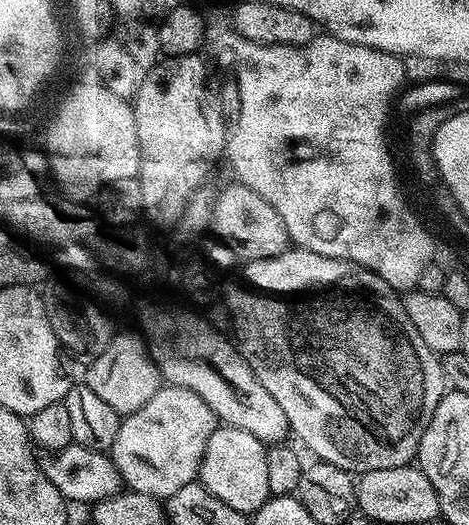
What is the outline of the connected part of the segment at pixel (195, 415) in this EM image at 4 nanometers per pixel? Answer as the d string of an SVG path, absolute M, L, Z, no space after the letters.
M160 385L159 391L137 412L126 415L119 423L117 440L113 440L109 451L119 475L123 478L126 489L145 492L149 496L157 496L164 500L173 496L185 484L196 481L199 477L199 465L205 456L205 444L209 444L209 436L213 436L217 425L214 411L197 392L184 386Z

